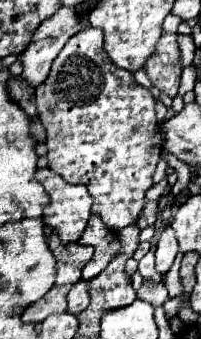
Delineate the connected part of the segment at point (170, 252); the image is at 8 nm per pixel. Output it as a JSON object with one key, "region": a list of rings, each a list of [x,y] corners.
{"region":[[[166,225],[166,229],[160,233],[160,241],[156,247],[156,269],[160,273],[166,273],[174,261],[178,253],[178,245],[176,245],[176,237],[170,229],[170,225]]]}

